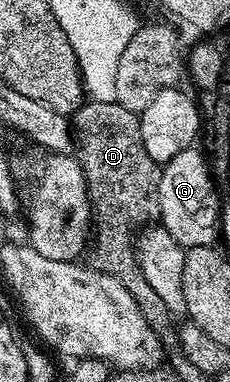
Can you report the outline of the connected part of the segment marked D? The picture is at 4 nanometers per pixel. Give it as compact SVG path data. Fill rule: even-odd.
M88 100L74 112L72 126L75 130L76 156L85 174L94 215L91 265L120 280L134 296L153 330L166 336L174 326L171 312L138 269L135 250L139 230L161 217L162 166L148 155L144 147L141 117L119 102Z

